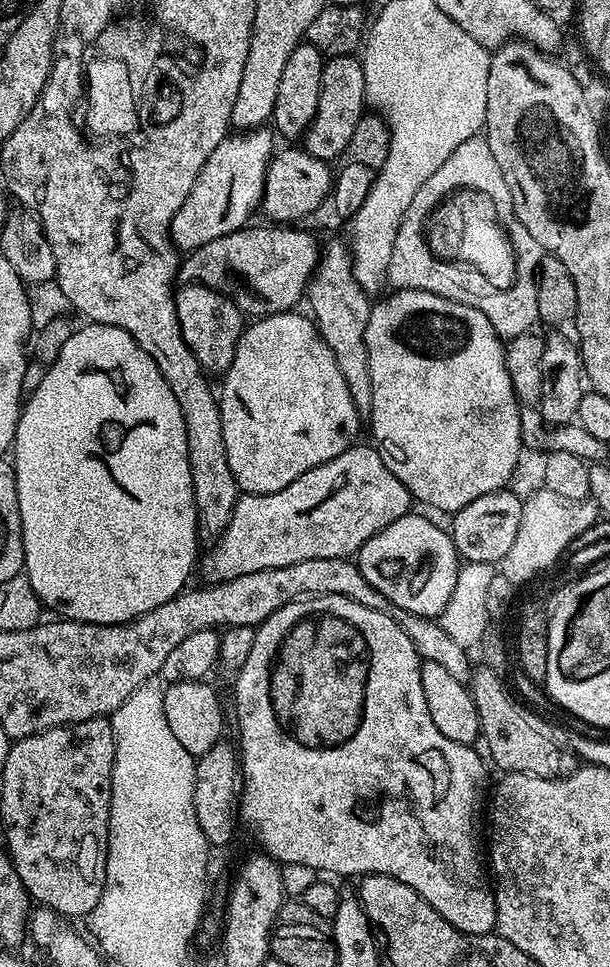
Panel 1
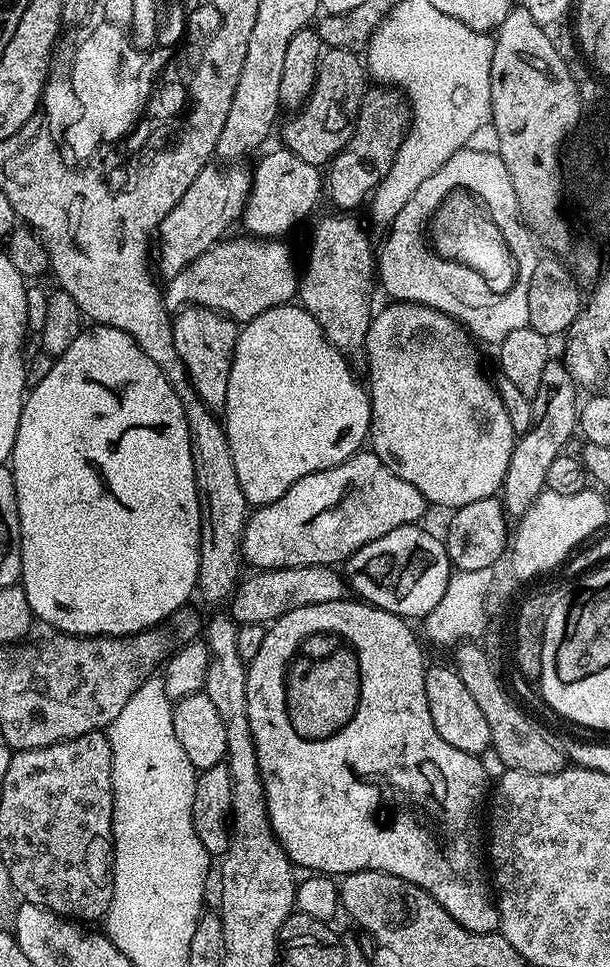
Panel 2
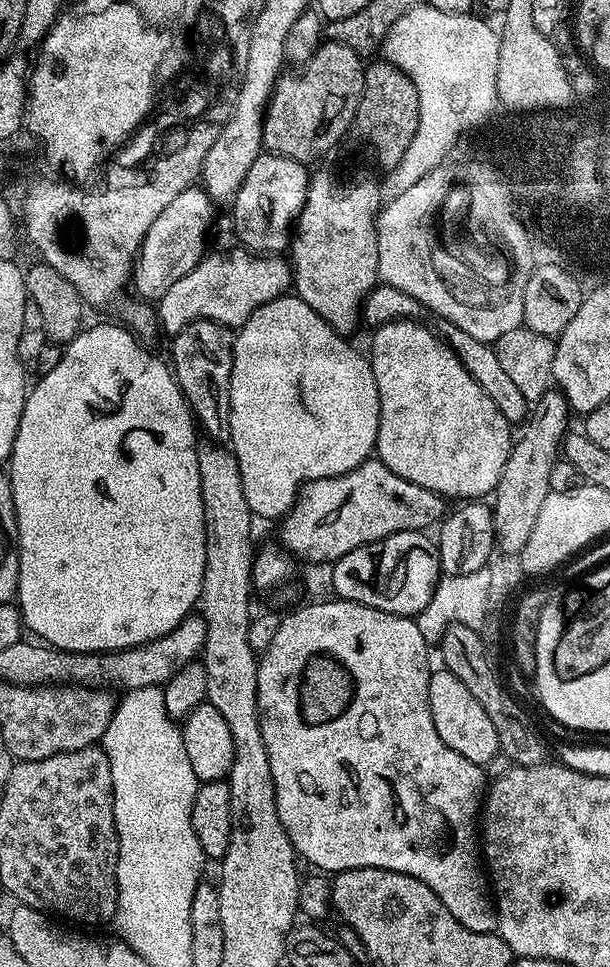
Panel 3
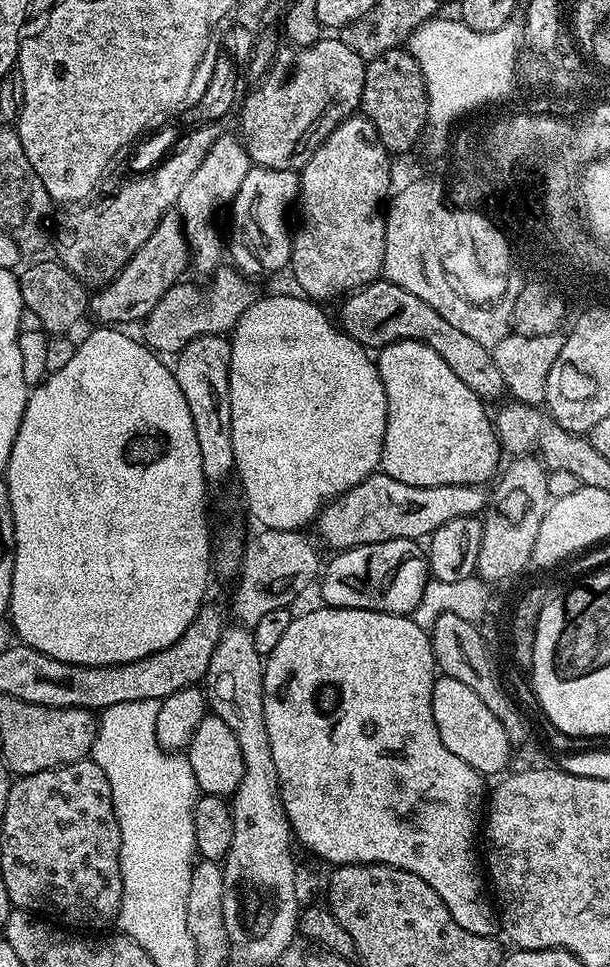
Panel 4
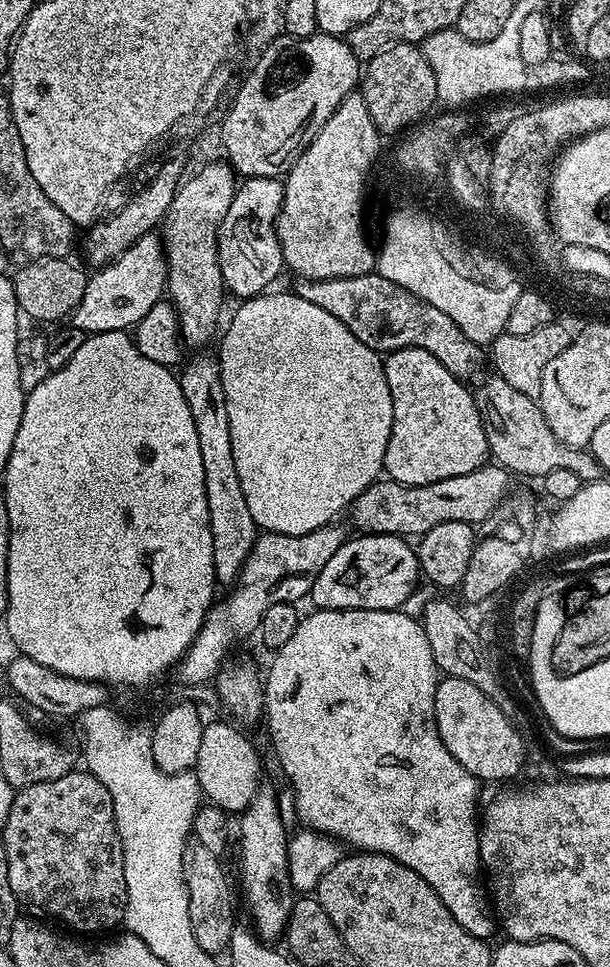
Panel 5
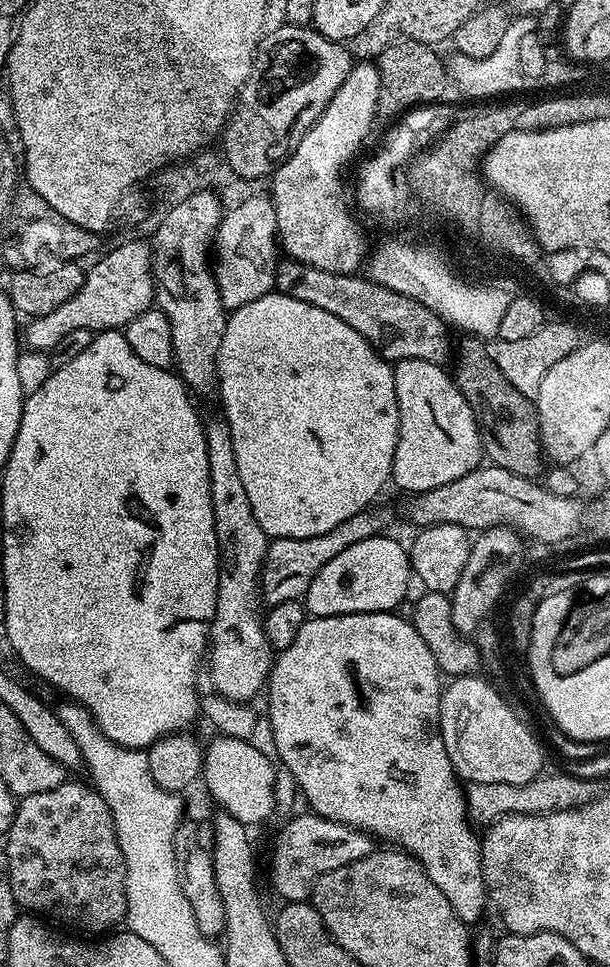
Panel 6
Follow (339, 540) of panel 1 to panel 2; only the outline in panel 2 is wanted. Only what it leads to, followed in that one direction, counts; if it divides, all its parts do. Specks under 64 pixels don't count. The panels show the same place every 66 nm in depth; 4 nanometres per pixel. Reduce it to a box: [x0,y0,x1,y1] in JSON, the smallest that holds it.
[240,450,426,570]

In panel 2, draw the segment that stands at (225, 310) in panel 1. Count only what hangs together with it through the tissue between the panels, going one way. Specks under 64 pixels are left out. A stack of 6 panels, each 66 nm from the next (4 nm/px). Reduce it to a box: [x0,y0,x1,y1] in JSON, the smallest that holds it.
[172,306,240,410]

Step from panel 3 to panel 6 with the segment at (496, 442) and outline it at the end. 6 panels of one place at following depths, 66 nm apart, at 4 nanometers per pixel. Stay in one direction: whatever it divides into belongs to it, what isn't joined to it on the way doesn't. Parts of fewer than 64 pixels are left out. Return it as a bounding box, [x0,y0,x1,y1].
[391,358,482,494]

